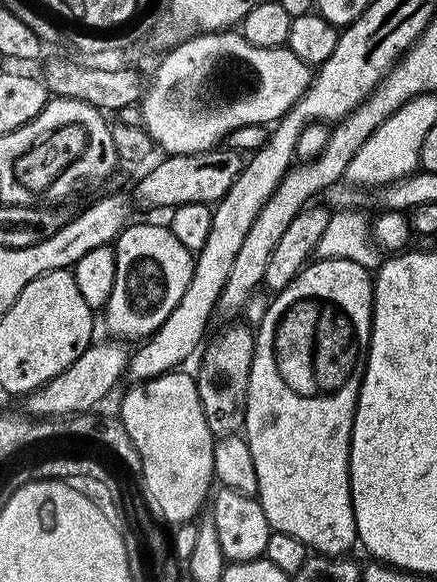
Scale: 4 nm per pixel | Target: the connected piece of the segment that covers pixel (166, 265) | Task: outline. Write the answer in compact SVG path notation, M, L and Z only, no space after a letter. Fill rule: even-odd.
M150 222L134 225L127 225L113 243L116 284L112 284L112 296L108 296L104 307L106 326L118 340L145 340L158 331L164 320L172 316L176 304L180 304L180 296L184 296L194 275L192 252L171 230Z

